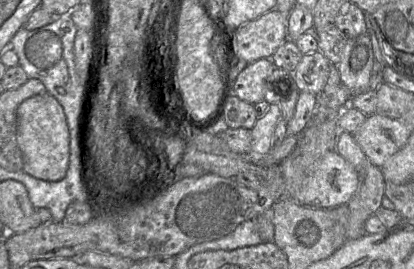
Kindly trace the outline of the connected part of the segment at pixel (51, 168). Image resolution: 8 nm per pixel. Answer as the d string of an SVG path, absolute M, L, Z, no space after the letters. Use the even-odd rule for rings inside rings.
M49 93L24 100L17 109L17 144L23 158L23 171L44 181L62 180L69 167L70 134L61 104Z

